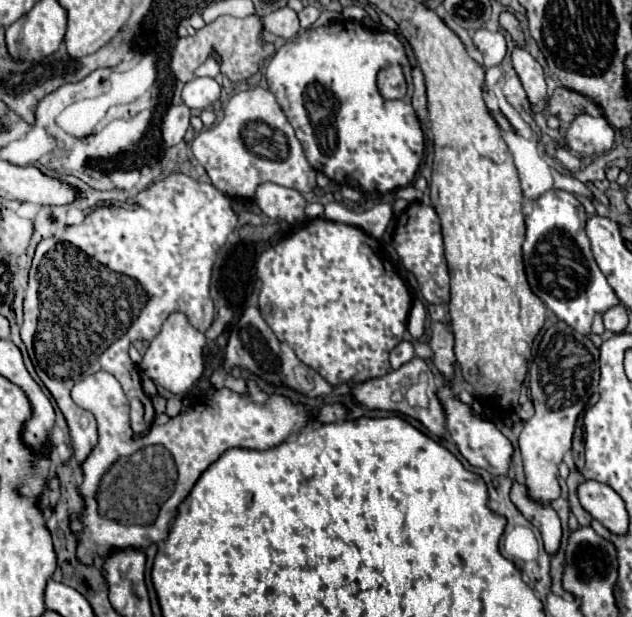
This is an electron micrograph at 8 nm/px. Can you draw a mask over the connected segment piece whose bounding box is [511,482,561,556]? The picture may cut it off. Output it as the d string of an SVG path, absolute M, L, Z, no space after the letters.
M517 482L513 486L513 490L511 490L511 500L521 510L521 514L533 526L539 528L545 552L551 554L551 556L557 554L559 544L561 544L561 522L559 522L557 512L551 506L547 506L547 504L539 504L539 502L529 500L525 486L517 484Z

